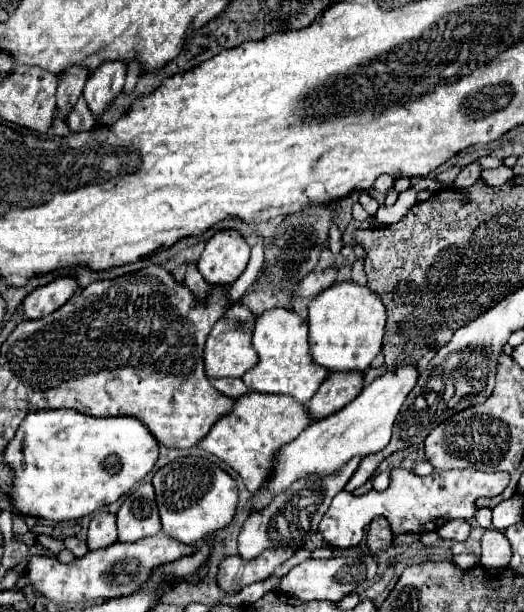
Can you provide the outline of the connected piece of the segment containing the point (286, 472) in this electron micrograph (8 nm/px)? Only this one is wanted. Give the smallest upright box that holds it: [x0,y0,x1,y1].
[251,360,419,510]

